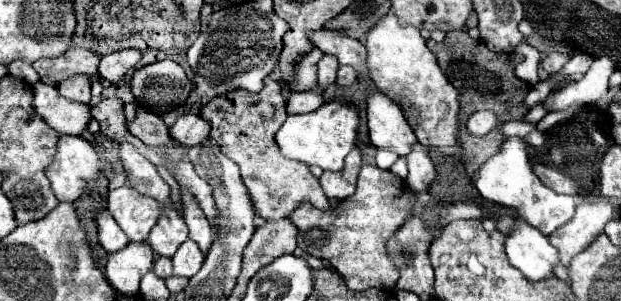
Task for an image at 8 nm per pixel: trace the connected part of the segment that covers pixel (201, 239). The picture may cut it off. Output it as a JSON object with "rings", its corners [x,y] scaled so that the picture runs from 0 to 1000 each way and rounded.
{"rings":[[[291,621],[291,674],[295,674],[295,721],[304,748],[304,794],[311,794],[327,841],[337,834],[343,801],[343,754],[327,721],[327,694],[320,694],[320,674],[314,654],[308,654],[304,628]]]}

